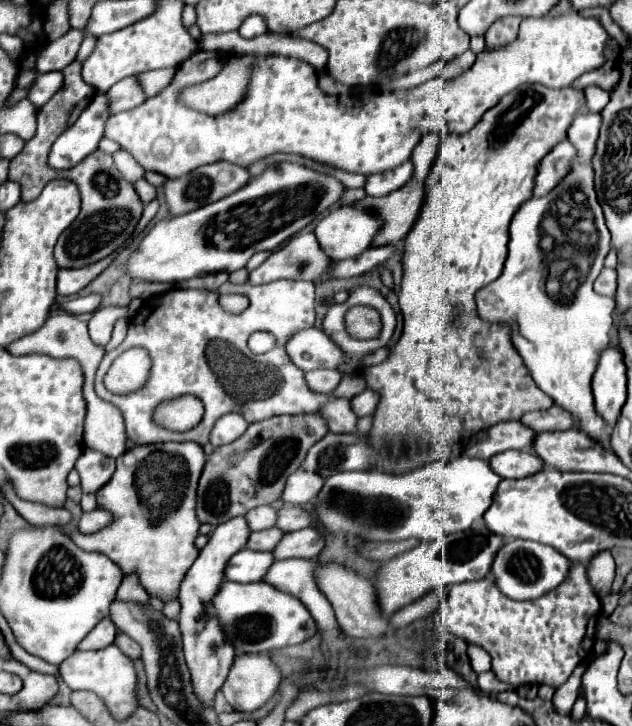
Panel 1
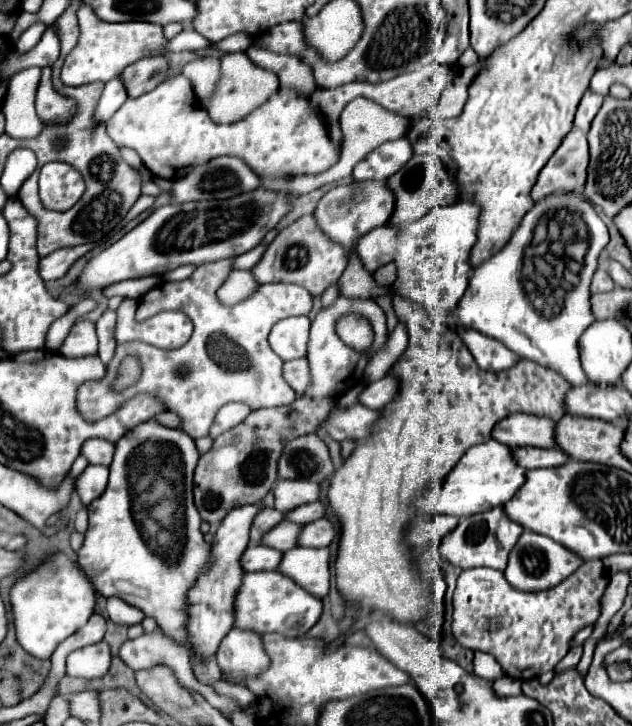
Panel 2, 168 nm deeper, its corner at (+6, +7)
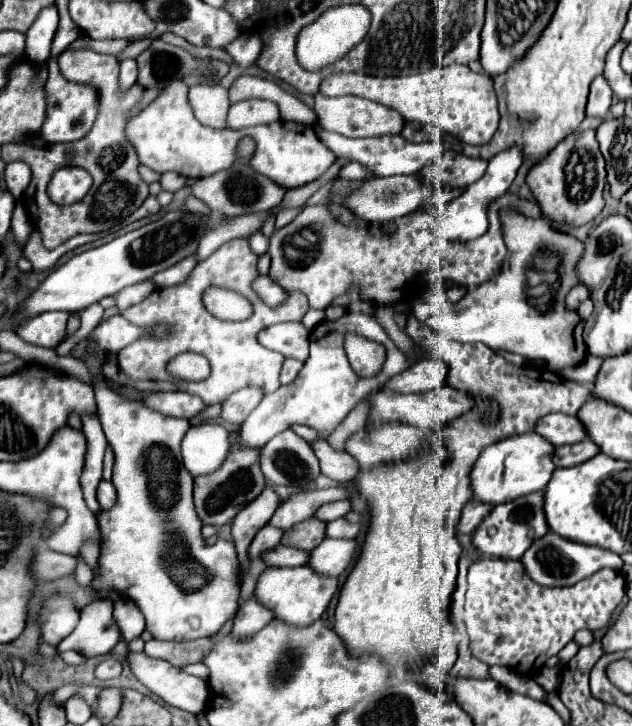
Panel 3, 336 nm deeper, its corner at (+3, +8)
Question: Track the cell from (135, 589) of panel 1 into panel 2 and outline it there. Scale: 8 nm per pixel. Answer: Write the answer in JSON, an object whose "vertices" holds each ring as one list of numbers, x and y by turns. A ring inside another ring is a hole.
{"vertices":[[110,597,108,599,108,615,114,623,124,623,124,625,134,625,144,619,142,609,136,609,122,601,120,597]]}

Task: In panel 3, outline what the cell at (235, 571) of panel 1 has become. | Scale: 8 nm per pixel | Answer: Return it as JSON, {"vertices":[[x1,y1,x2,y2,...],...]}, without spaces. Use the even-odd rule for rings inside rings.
{"vertices":[[279,544,277,548,265,552,263,558,267,566,305,566,309,562,309,552]]}

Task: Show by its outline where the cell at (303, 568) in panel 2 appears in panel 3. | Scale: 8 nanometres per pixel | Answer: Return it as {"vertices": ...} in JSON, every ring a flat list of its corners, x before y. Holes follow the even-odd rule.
{"vertices":[[325,538,311,552,309,566,315,572,321,572,325,576,339,576,349,568,349,564,353,562,355,554,357,554,357,542,355,540]]}

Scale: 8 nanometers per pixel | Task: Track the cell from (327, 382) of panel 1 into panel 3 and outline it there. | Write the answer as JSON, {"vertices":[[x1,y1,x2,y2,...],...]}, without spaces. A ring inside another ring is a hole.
{"vertices":[[287,358,287,360,283,362,283,368,281,368,281,384,293,382,293,380,297,378,297,374,299,374,301,368,303,368,303,362,293,360,293,358]]}

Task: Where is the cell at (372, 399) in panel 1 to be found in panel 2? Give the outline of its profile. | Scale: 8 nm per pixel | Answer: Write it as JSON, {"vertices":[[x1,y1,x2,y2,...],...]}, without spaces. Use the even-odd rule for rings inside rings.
{"vertices":[[386,375,382,377,380,381,374,381,374,383,368,383,362,393,358,395,358,403,366,405,368,409,376,409,380,411,382,407,386,407,386,403,390,399,394,399,398,393,398,381,392,377,392,375]]}

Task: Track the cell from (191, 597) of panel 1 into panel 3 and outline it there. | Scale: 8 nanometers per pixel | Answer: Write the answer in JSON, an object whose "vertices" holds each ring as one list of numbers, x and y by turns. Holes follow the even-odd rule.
{"vertices":[[267,486,265,492,261,492,261,496,257,496,257,500,247,504,235,516,231,534,233,534,233,542,235,542,239,560,241,560,241,572,245,572,245,568,247,568,247,556,245,556,247,546,251,544,257,530,263,528,271,520,271,516,279,508,279,504,281,504,281,498,273,492,271,486]]}

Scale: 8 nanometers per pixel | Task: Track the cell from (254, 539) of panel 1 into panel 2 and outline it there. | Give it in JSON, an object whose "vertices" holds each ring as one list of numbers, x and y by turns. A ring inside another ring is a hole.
{"vertices":[[280,521,274,529,270,529,268,533,262,535,260,543,278,551,288,551,296,547,296,537,298,537,298,529,302,529,300,525,294,525,290,521]]}

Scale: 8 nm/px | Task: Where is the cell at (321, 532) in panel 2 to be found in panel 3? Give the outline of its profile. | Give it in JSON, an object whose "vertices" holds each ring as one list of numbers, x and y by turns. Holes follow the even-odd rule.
{"vertices":[[349,512,339,520,327,524,327,538,357,538,361,532,361,514]]}

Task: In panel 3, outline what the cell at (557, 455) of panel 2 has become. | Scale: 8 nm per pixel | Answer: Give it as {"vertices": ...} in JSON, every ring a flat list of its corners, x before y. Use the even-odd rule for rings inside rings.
{"vertices":[[583,440,579,444,571,446,559,446,557,448,557,466,577,466,585,460,597,456,601,450,593,440]]}

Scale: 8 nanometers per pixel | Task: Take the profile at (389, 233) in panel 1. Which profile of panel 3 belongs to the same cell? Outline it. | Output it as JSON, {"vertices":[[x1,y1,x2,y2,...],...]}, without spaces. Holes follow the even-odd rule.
{"vertices":[[445,150,441,160,425,166,419,176,423,182,443,182,447,188,463,188,479,180,487,170,487,160,471,158,455,150]]}

